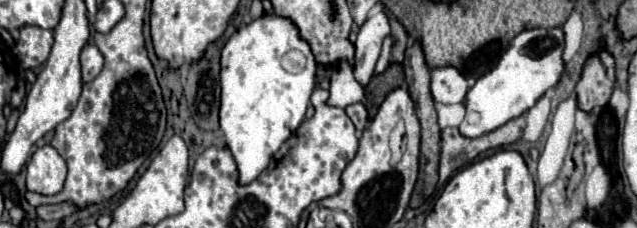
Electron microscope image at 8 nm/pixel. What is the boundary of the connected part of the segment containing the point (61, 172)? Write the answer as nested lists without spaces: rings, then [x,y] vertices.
[[[39,147],[27,163],[27,189],[41,195],[55,195],[63,189],[67,175],[65,161],[51,147]]]

